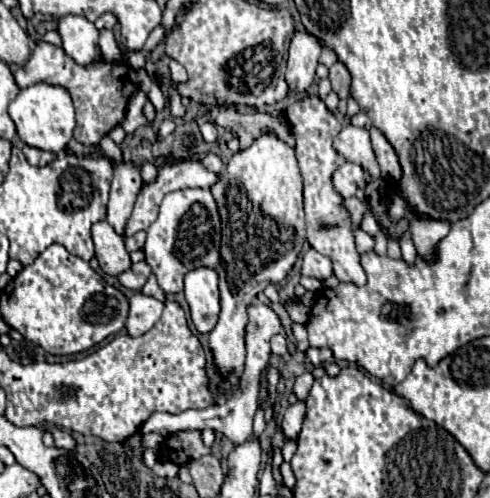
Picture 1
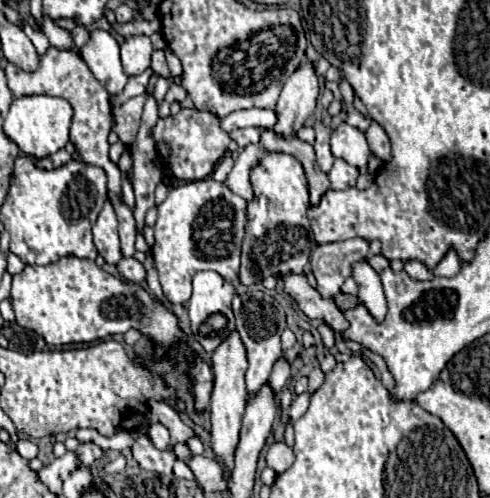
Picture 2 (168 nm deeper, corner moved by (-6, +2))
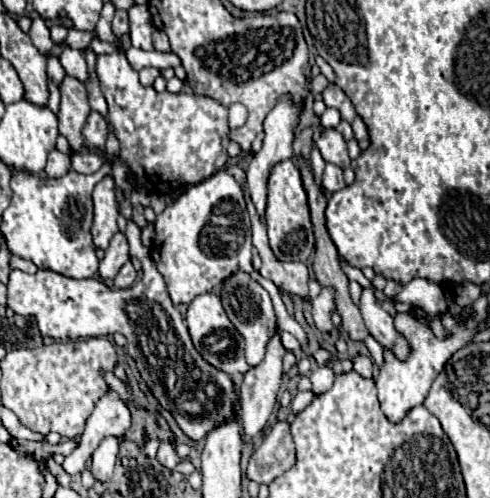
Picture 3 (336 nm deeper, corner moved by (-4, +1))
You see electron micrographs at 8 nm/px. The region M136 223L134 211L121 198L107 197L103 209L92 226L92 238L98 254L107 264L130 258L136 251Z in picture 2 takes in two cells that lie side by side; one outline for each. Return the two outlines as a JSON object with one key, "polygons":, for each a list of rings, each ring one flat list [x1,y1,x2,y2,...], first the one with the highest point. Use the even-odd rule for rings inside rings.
{"polygons":[[[110,197,105,199,103,209,93,223,92,238,98,254,105,258,107,264,117,265,124,258,121,255,117,216]],[[121,198,112,199,113,208,118,221,118,236,120,238,121,255,130,258,136,251,136,223,134,211,126,206]]]}

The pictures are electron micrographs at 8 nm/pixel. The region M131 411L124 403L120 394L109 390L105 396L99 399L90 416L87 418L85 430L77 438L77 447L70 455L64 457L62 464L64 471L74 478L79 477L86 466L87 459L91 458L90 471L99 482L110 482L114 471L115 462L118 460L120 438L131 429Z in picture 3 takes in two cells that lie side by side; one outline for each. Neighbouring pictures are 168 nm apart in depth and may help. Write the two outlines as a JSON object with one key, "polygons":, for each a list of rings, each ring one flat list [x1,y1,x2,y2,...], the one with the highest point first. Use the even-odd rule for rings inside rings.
{"polygons":[[[109,390,105,396,99,399,98,403,95,405,90,416,87,418,85,430,83,430,82,435,77,438,77,447,70,455,64,457,65,461,62,464,64,471,74,478,79,477,86,466,86,461,97,449,97,446,101,444,101,440,105,437,124,437,125,433,131,429,131,411,129,411,128,406,124,403,120,394,115,393,113,390]],[[105,437,92,454,90,471,99,482,110,482,115,462,118,460,120,438]]]}

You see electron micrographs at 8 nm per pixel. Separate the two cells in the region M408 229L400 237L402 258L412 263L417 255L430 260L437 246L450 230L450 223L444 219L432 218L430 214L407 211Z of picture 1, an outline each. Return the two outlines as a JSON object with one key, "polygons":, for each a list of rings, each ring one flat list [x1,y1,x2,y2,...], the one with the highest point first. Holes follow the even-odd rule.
{"polygons":[[[407,211,408,230,418,255,430,260,434,255,434,246,437,246,450,230,450,223,444,219,432,218,430,214,421,214,416,211]],[[406,230,403,232,402,237,399,238,401,243,401,253,402,258,409,263,412,263,416,256,418,255,418,252,415,249,414,242,412,240,412,235,410,230]]]}

